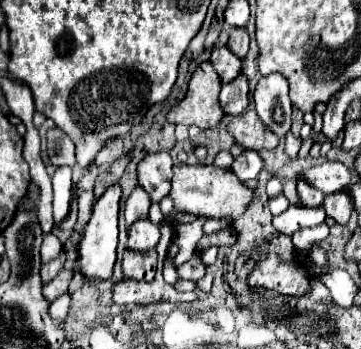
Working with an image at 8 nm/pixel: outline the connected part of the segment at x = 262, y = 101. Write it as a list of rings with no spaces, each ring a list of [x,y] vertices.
[[[270,74],[260,78],[254,90],[254,106],[258,118],[274,134],[284,136],[290,130],[292,104],[288,98],[286,78],[282,78],[282,74]]]

